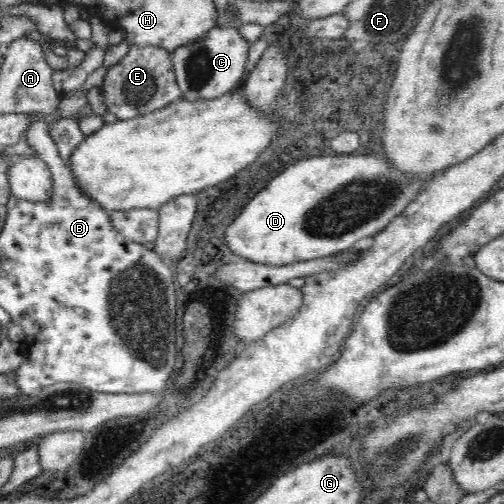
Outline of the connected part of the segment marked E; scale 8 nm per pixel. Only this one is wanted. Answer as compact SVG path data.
M130 45L126 56L112 65L101 85L107 111L118 119L134 119L155 112L183 98L172 55L158 46Z

